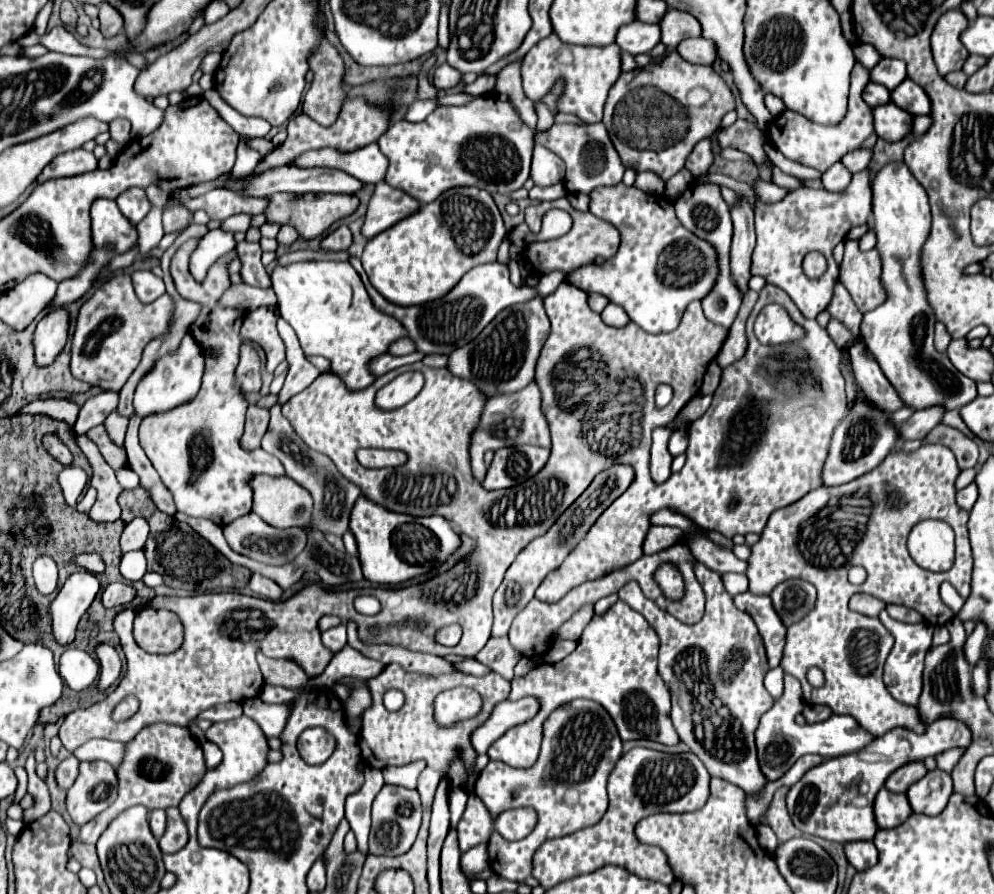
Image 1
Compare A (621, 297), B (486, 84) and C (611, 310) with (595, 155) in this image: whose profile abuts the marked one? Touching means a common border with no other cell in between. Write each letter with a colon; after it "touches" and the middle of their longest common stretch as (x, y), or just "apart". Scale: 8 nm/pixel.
A: touches (605, 186)
B: apart
C: apart

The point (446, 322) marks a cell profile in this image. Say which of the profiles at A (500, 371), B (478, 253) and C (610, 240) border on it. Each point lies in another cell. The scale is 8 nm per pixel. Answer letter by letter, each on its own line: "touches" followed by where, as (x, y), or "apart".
A: touches (493, 319)
B: touches (421, 303)
C: touches (553, 271)

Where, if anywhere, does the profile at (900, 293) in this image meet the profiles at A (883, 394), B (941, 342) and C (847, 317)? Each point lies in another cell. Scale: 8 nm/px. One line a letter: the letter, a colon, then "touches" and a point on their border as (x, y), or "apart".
A: touches (889, 382)
B: touches (933, 340)
C: touches (860, 323)

